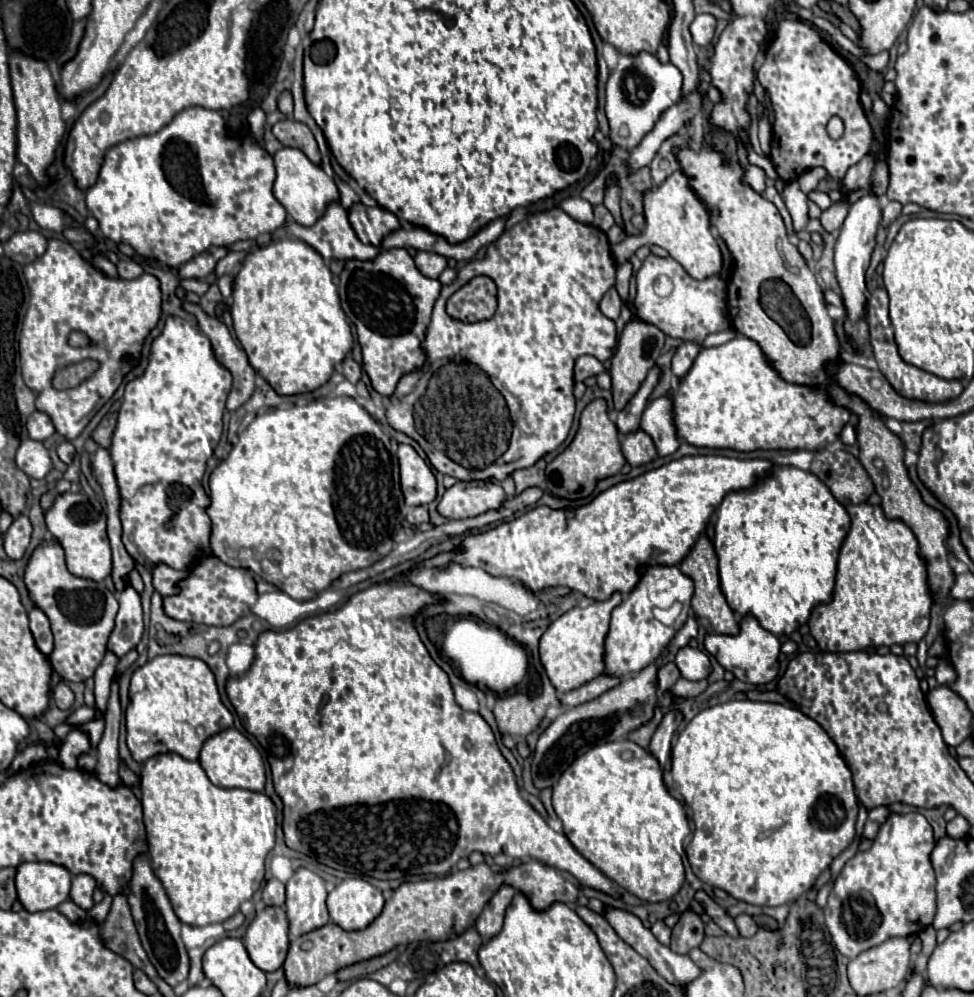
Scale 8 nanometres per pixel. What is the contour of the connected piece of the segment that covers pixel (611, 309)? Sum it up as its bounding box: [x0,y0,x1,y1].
[600,288,622,320]

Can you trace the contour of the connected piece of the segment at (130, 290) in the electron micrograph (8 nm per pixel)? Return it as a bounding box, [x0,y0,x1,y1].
[20,240,162,440]

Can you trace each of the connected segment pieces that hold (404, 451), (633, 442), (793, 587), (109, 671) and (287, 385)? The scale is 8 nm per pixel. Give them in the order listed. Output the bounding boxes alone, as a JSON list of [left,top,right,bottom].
[[398,444,436,506],[622,430,658,466],[714,466,850,636],[94,652,118,714],[232,240,352,394]]

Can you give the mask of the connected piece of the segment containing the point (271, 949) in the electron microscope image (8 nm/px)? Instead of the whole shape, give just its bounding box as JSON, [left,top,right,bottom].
[244,906,288,972]

